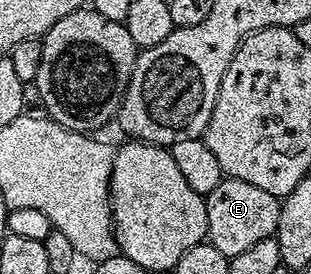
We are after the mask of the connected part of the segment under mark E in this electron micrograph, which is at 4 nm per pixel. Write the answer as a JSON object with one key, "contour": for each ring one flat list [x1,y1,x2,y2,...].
{"contour":[[225,177,214,191,207,193,206,200,206,241,218,247,222,255,233,257,254,247,254,243,259,243,261,239,275,237,281,198,270,195,270,191,262,191,262,187,254,187,254,183,246,183,242,179]]}

